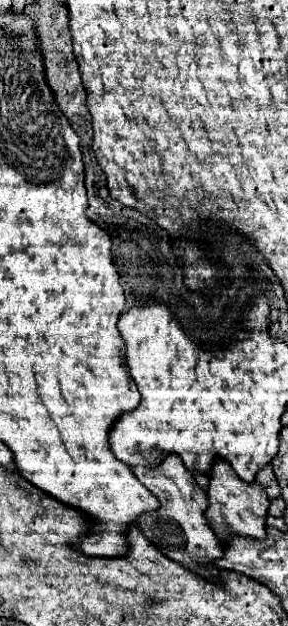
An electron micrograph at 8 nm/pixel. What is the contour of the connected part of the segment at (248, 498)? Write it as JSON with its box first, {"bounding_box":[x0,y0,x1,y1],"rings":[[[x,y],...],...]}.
{"bounding_box":[205,459,269,541],"rings":[[[215,459],[213,467],[209,471],[207,501],[209,501],[209,507],[205,511],[205,517],[221,541],[227,541],[229,535],[265,539],[265,515],[267,515],[267,507],[269,507],[269,497],[267,497],[265,489],[257,481],[253,481],[253,489],[251,489],[245,481],[241,481],[233,473],[231,465],[223,459]]]}

